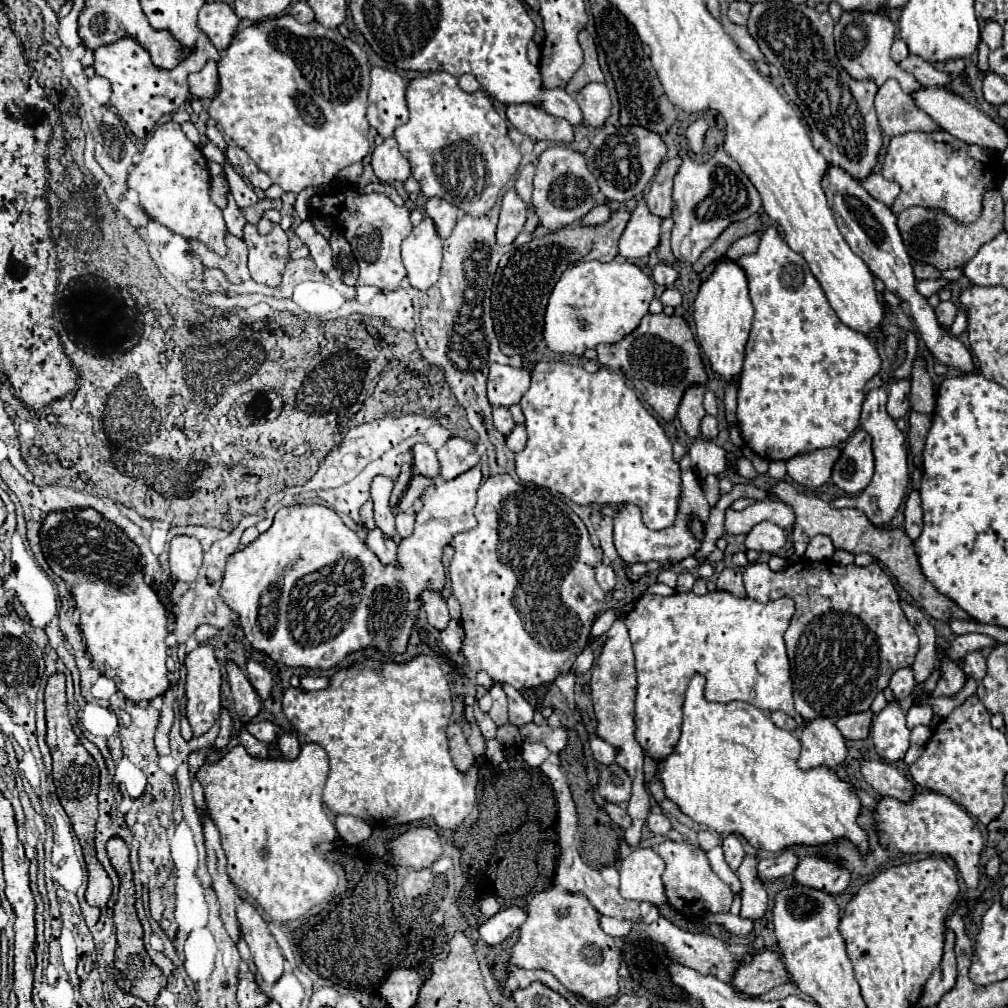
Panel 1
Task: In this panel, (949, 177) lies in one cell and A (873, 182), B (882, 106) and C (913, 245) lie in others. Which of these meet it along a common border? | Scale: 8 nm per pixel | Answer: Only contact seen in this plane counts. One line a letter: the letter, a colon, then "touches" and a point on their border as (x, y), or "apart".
A: touches (896, 185)
B: touches (915, 130)
C: touches (948, 214)

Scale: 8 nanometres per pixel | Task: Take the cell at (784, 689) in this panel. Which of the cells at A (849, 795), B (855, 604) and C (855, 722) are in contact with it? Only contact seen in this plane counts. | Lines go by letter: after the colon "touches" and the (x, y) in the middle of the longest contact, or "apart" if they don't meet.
A: touches (707, 700)
B: touches (784, 640)
C: apart

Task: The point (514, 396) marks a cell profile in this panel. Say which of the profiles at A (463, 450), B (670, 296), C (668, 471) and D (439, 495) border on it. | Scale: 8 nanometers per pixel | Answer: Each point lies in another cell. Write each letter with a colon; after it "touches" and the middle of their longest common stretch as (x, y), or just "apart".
A: apart
B: apart
C: touches (529, 386)
D: apart

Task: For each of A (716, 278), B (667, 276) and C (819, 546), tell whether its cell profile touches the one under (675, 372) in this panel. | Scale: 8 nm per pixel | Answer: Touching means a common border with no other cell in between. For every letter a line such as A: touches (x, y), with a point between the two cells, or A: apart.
A: touches (696, 340)
B: apart
C: apart

